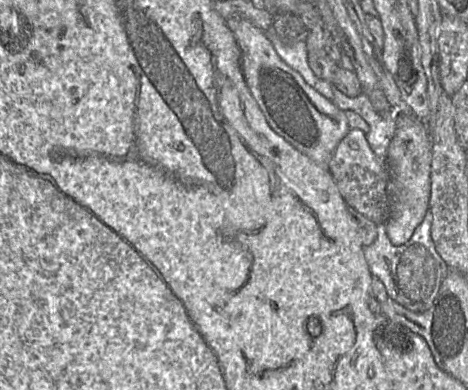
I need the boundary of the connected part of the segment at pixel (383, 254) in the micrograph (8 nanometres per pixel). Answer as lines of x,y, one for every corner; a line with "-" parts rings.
429,208
421,224
403,245
395,246
390,242
384,224
377,226
375,241
363,248
371,274
383,283
388,297
406,309
417,313
424,312
432,306
449,272
448,265
435,248
431,228
432,212

